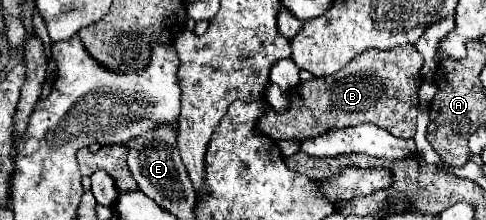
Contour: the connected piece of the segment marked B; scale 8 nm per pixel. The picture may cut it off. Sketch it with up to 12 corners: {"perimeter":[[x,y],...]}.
{"perimeter":[[367,49],[301,81],[257,131],[305,141],[373,123],[413,137],[423,57]]}

